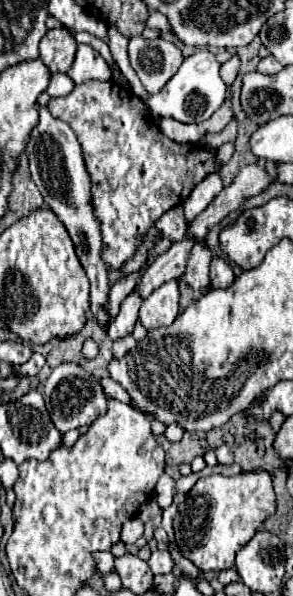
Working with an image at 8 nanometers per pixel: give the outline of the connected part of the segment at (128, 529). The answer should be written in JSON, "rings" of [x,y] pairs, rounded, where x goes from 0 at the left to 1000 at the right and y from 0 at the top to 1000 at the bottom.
{"rings":[[[447,869],[420,879],[420,893],[413,893],[413,909],[427,913],[454,913],[468,909],[468,903],[488,899],[488,876],[474,869]]]}

